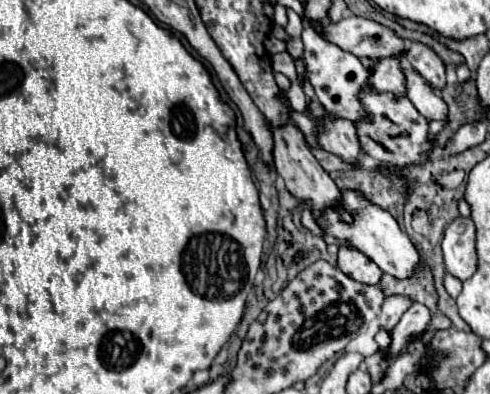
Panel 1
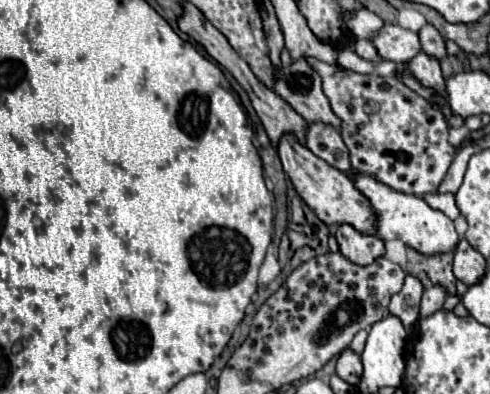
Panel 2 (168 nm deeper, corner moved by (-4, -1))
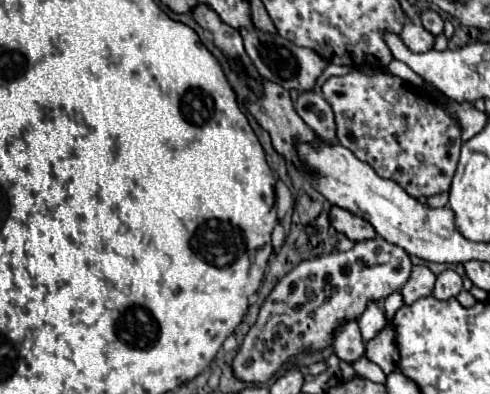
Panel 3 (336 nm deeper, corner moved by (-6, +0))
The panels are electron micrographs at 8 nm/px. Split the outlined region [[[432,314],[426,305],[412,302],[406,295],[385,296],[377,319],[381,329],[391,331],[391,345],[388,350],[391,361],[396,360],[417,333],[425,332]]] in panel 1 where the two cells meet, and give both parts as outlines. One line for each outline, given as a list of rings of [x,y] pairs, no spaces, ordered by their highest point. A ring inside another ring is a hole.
[[[387,295],[379,313],[378,323],[381,329],[391,331],[398,325],[402,315],[412,305],[412,299],[406,295]]]
[[[412,302],[412,305],[404,312],[398,325],[391,330],[391,345],[388,356],[391,361],[402,353],[406,344],[410,342],[417,333],[425,332],[431,322],[433,312],[426,305]]]

